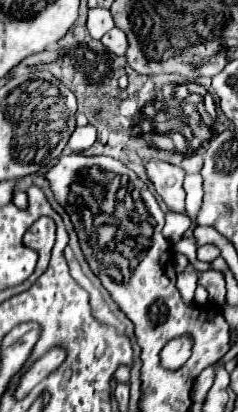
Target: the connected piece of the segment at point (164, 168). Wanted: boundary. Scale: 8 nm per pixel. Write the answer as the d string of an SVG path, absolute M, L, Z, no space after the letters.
M149 161L147 175L153 181L161 199L167 203L167 207L175 213L185 213L185 171L165 161Z

